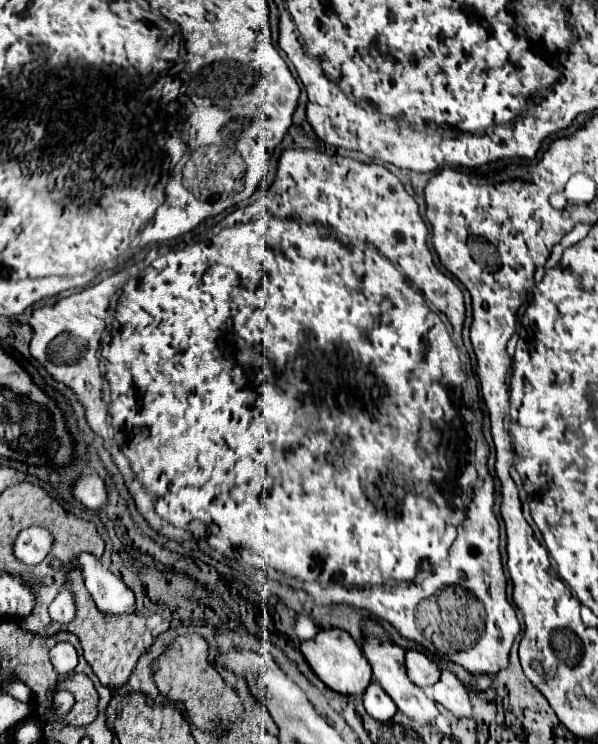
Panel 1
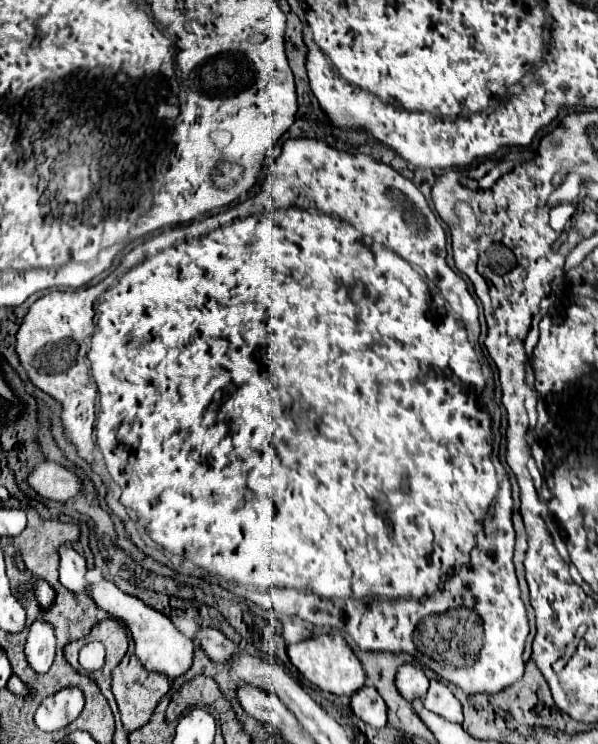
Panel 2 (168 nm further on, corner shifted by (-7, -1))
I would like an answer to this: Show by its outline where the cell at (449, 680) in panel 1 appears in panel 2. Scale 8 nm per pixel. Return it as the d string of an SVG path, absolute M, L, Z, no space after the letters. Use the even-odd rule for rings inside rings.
M430 680L430 688L428 688L422 704L426 710L430 710L450 722L462 724L462 720L464 720L460 702L454 698L454 694L448 690L448 686L438 680Z

